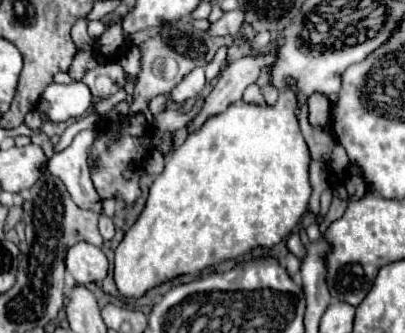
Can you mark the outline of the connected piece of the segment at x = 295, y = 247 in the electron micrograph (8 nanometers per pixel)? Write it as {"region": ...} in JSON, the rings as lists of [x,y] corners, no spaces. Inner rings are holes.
{"region":[[[291,233],[286,242],[286,246],[288,250],[299,257],[299,259],[303,259],[305,257],[305,248],[301,242],[299,233]]]}

